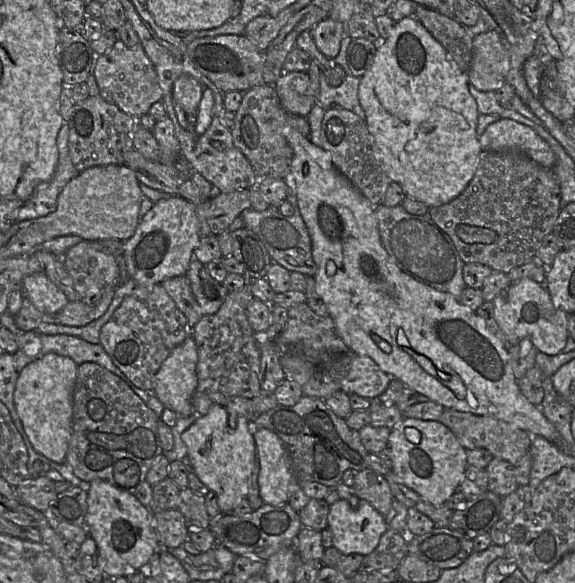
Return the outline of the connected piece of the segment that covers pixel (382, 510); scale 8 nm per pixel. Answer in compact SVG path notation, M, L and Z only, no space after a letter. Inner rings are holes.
M366 468L355 474L353 485L360 500L370 503L385 519L388 526L394 516L394 501L386 477Z

